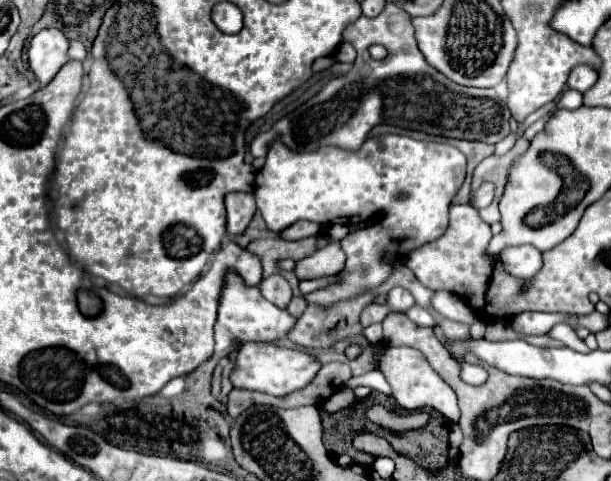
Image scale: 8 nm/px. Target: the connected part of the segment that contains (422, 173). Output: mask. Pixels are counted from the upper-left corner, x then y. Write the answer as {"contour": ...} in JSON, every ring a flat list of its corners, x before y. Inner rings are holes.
{"contour":[[380,134,368,138,356,152,332,146,316,148,316,152,292,152,280,140,272,142,266,164,256,172,254,182,256,205,268,230,280,232,296,220,362,224,378,212,386,214,372,228,362,228,340,240,346,252,342,282,308,294,306,302,334,304,366,292,390,276,392,266,382,262,384,252,404,256,408,250,444,234,448,206,466,176,466,156,452,144,442,142,442,138,448,137,435,136,426,142,400,134]]}

